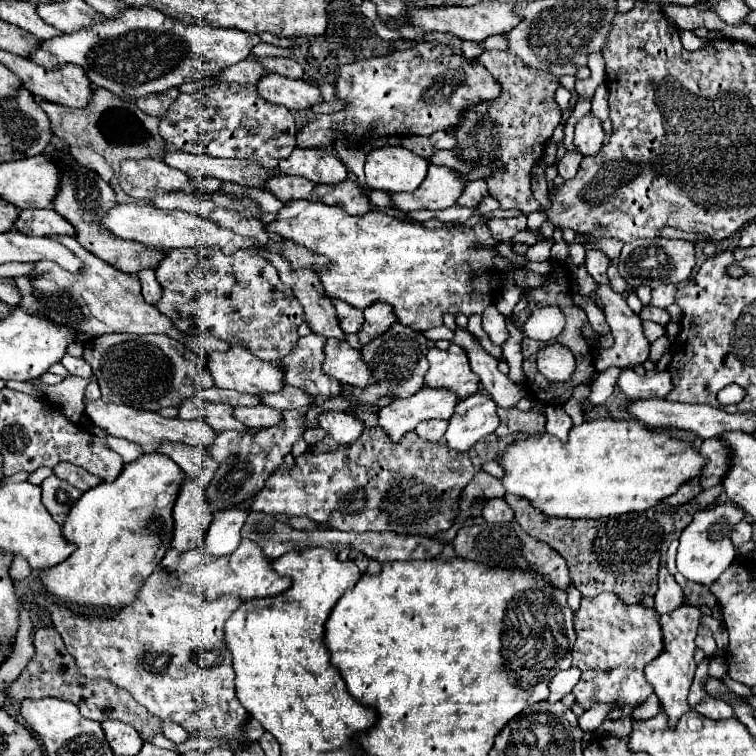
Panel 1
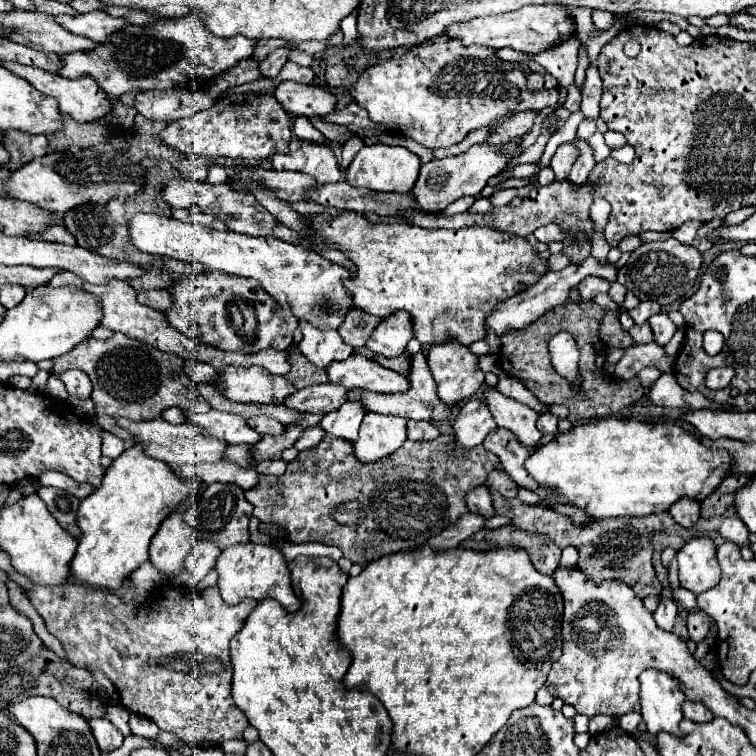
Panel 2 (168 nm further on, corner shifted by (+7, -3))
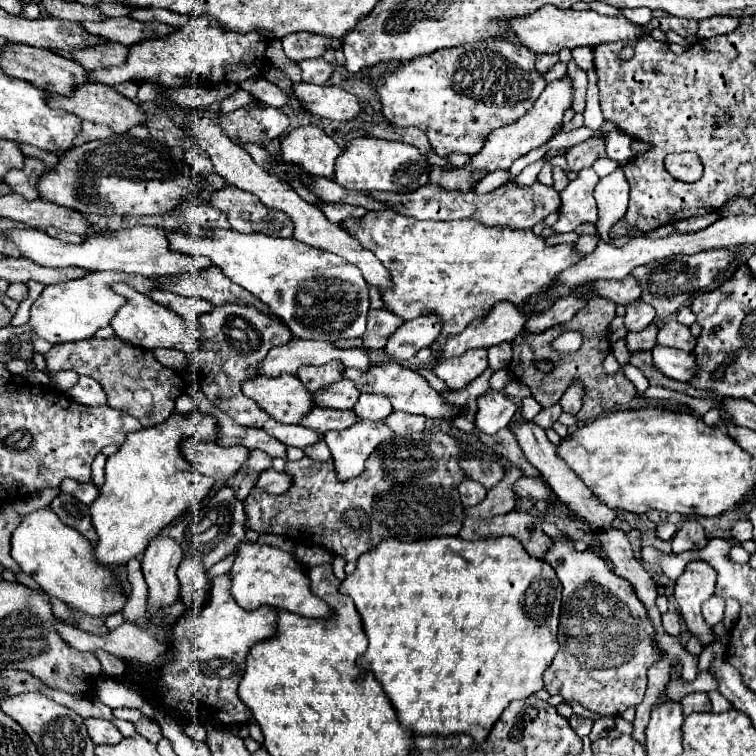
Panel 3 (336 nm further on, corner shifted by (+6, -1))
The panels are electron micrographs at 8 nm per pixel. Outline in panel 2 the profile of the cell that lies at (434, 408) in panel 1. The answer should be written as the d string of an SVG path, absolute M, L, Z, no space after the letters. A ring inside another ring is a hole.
M367 413L361 423L359 439L353 443L353 453L361 463L373 463L387 457L403 445L407 419L395 415Z

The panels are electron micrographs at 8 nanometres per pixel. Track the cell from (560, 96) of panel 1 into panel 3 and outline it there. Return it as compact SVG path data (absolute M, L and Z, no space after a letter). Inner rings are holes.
M484 39L476 45L466 43L464 47L416 57L398 67L398 71L384 73L376 91L384 117L398 127L414 125L422 129L440 157L450 151L474 155L482 149L492 129L518 121L544 91L546 81L536 71L534 61L536 53L526 47Z

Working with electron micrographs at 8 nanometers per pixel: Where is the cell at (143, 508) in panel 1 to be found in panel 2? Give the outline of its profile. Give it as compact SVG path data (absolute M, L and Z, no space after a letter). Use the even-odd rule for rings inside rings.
M135 443L133 447L125 449L113 463L109 465L107 473L103 475L103 485L95 489L89 497L81 501L81 507L77 511L77 525L81 527L83 535L79 539L77 553L71 563L71 579L83 581L91 587L99 589L109 589L117 591L121 583L141 565L147 561L147 551L149 551L149 541L157 533L161 521L169 517L197 487L201 485L201 479L189 479L189 477L177 477L173 469L149 455L145 455L143 445Z

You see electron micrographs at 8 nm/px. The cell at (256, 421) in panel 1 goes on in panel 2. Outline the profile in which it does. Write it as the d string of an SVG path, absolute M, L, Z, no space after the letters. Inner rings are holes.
M265 415L251 417L251 419L247 419L247 423L251 423L251 429L255 429L261 435L279 435L285 431L283 423L271 419L271 417L265 417Z

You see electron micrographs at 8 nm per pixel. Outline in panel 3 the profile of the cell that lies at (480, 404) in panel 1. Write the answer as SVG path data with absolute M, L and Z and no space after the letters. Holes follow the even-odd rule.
M488 391L478 399L478 411L476 411L476 429L488 435L494 435L502 427L510 423L510 419L516 413L516 405L512 399L508 399L500 391Z

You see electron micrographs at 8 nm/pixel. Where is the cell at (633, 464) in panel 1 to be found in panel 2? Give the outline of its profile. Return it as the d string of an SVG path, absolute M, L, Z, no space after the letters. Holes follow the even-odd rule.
M597 419L589 423L579 423L571 427L567 433L559 433L551 443L541 445L533 455L529 455L525 469L537 483L545 487L557 487L571 505L579 505L579 509L587 509L591 517L639 517L651 513L669 511L673 503L683 497L691 497L695 501L707 499L731 473L733 461L725 449L707 447L685 431L677 423L645 423L637 419Z

